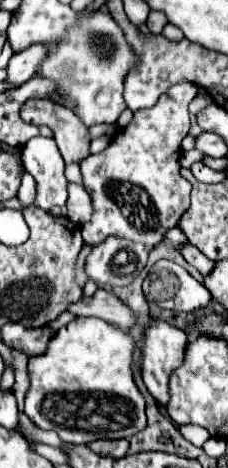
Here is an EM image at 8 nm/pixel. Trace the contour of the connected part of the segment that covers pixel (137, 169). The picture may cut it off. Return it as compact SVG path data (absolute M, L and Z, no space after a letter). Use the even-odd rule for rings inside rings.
M178 83L170 87L154 107L140 109L128 127L120 129L110 145L80 163L84 187L92 195L92 219L82 227L88 245L98 245L108 237L140 241L156 247L164 233L178 225L190 205L192 185L180 175L180 143L188 135L188 103L196 97L198 87Z

